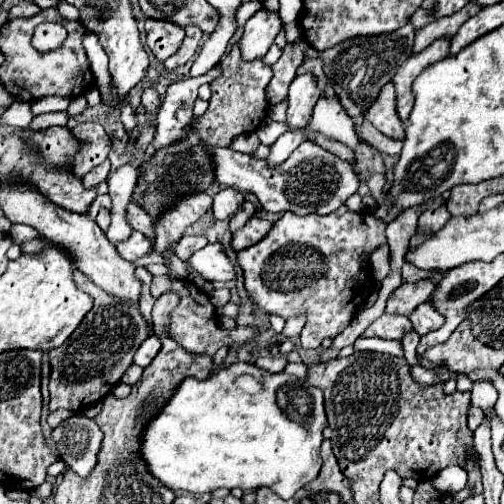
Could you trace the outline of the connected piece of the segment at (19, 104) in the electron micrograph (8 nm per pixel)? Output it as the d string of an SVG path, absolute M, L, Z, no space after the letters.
M14 100L14 104L4 112L2 122L8 126L18 126L18 128L26 128L30 126L34 114L30 110L30 104L24 100Z

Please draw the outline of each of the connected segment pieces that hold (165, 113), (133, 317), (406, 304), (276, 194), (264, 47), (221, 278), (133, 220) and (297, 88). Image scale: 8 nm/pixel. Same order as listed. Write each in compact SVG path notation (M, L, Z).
M220 64L214 66L210 72L206 72L204 76L198 76L198 78L186 78L186 80L178 80L178 82L172 82L166 90L166 96L164 96L164 102L158 110L158 132L156 132L156 138L152 142L152 146L146 150L144 154L144 160L156 150L156 148L162 148L170 142L178 140L184 136L182 134L182 128L190 122L192 118L192 104L198 96L198 88L202 84L210 84L212 80L216 80L218 76L222 74L222 68Z
M79 270L74 272L74 281L80 290L94 298L94 308L86 314L82 324L62 346L50 350L50 410L66 408L76 412L88 404L106 398L112 386L132 364L134 352L138 350L140 342L150 336L147 323L138 310L138 304L124 302L116 296L106 294L88 281L88 277Z
M424 278L420 282L404 282L398 286L387 300L384 312L388 314L406 314L410 316L422 302L428 302L436 290L436 282Z
M304 140L282 166L266 166L266 158L256 158L252 154L234 152L230 148L214 150L216 182L236 188L246 194L254 194L262 208L268 212L296 212L296 214L330 214L340 208L352 194L358 192L362 184L362 172L358 170L358 160L342 162L342 158L322 150L316 142Z
M264 6L246 22L242 34L242 58L254 60L268 52L270 44L282 28L282 18L276 10L266 10Z
M214 242L198 250L190 258L190 266L196 268L196 272L200 272L210 282L228 282L236 278L234 264L226 256L222 242Z
M134 200L130 202L128 208L130 208L128 210L128 222L132 224L132 228L138 230L138 232L142 232L142 234L146 234L148 238L154 238L154 226L152 226L146 210L140 208L140 206L136 206Z
M310 72L298 74L292 80L288 94L288 120L286 120L290 124L290 130L298 130L306 126L312 106L316 104L320 94L322 92L318 90L318 82Z

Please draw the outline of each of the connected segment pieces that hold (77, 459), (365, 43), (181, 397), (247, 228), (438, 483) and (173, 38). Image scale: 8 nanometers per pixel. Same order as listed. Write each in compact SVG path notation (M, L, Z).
M76 412L52 428L50 438L56 446L58 458L78 476L88 478L98 464L98 452L102 446L102 430L98 428L96 420Z
M408 22L400 30L370 38L350 38L330 50L320 52L328 82L332 84L342 106L346 106L352 120L364 120L366 110L374 104L374 98L378 98L382 86L388 84L394 78L398 66L402 66L402 62L410 58L414 36L416 30Z
M236 362L206 380L184 378L174 390L170 402L166 402L166 406L142 426L142 434L138 436L140 448L136 454L146 462L150 474L172 490L180 488L192 494L202 494L216 488L258 490L260 486L268 486L280 498L292 498L298 488L306 486L320 474L324 426L326 414L320 388L290 374L272 374L256 364Z
M252 216L252 218L244 224L244 228L240 228L240 230L232 236L232 246L234 246L236 250L244 250L244 248L248 248L248 246L258 244L258 242L270 232L270 226L272 226L270 220Z
M448 466L446 470L438 472L432 482L434 482L434 488L442 494L456 494L466 486L466 480L468 476L462 466Z
M146 20L146 44L154 52L154 56L164 62L168 56L172 56L182 40L184 40L184 28L174 26L174 22L162 22L162 20Z

